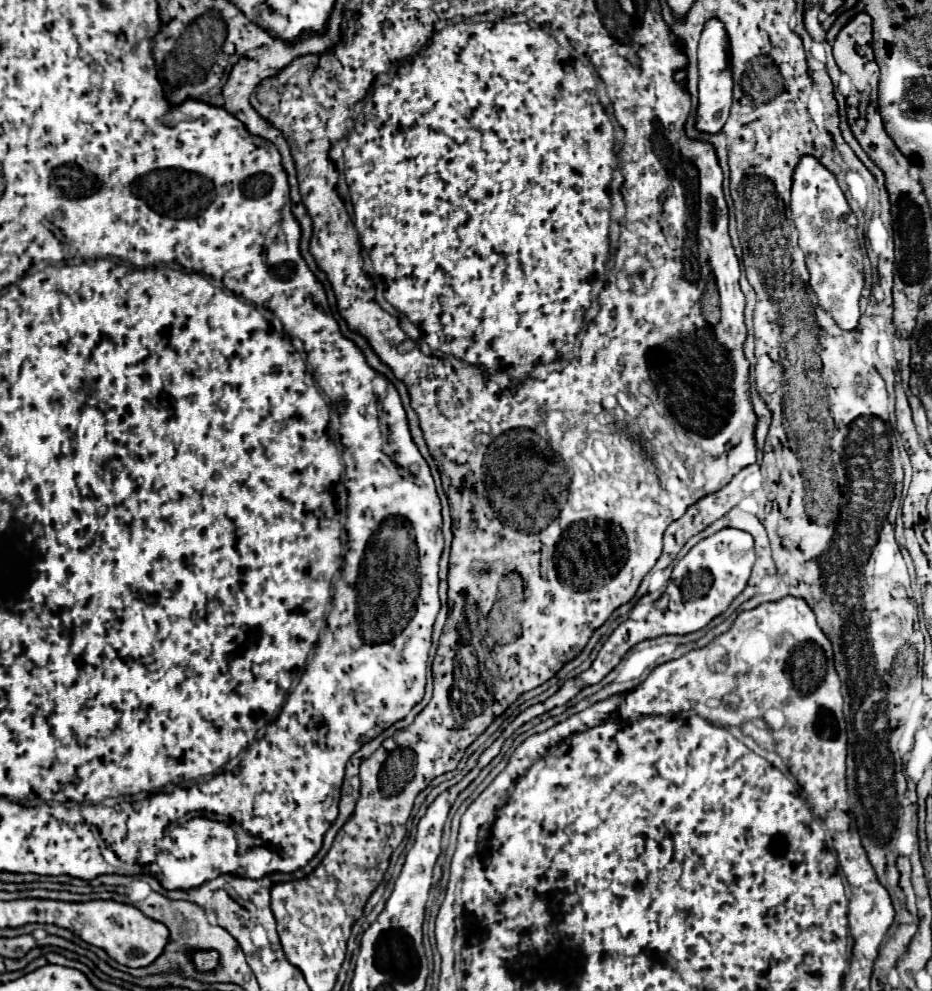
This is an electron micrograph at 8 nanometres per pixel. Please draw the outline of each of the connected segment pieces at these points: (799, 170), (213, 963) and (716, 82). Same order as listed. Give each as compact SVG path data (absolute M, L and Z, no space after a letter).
M811 154L801 156L793 172L791 212L799 230L799 246L811 274L809 284L817 294L819 306L837 322L839 328L855 330L861 316L859 298L865 286L863 256L855 232L857 218L851 212L835 174Z
M189 950L189 960L193 960L197 972L209 972L219 966L217 950Z
M709 20L699 40L699 106L695 128L699 132L717 134L723 130L729 108L731 108L731 94L733 94L733 80L729 68L729 52L727 52L727 32L719 20Z

